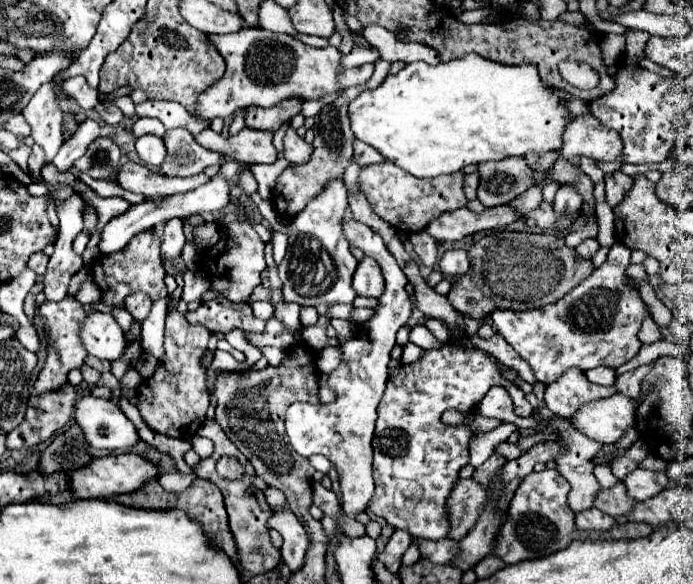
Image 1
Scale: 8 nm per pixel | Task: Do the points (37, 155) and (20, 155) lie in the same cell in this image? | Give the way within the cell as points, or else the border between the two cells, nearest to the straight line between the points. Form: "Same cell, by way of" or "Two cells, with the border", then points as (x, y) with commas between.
Two cells, with the border (30, 175), (28, 159), (32, 152), (31, 147)

